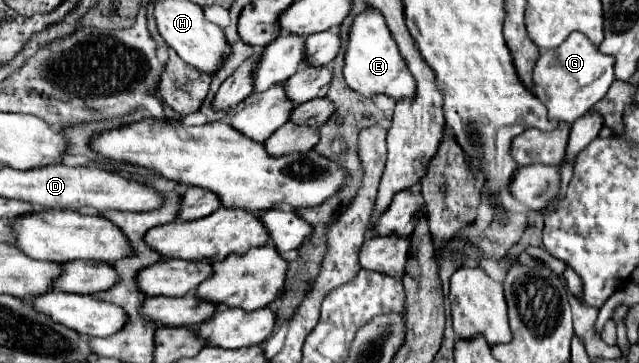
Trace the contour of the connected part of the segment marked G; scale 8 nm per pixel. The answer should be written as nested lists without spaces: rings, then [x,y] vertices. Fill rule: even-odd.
[[[572,32],[556,50],[542,52],[534,68],[534,94],[548,108],[548,118],[574,124],[592,106],[602,100],[614,82],[614,58],[598,52],[598,48],[582,34]]]

